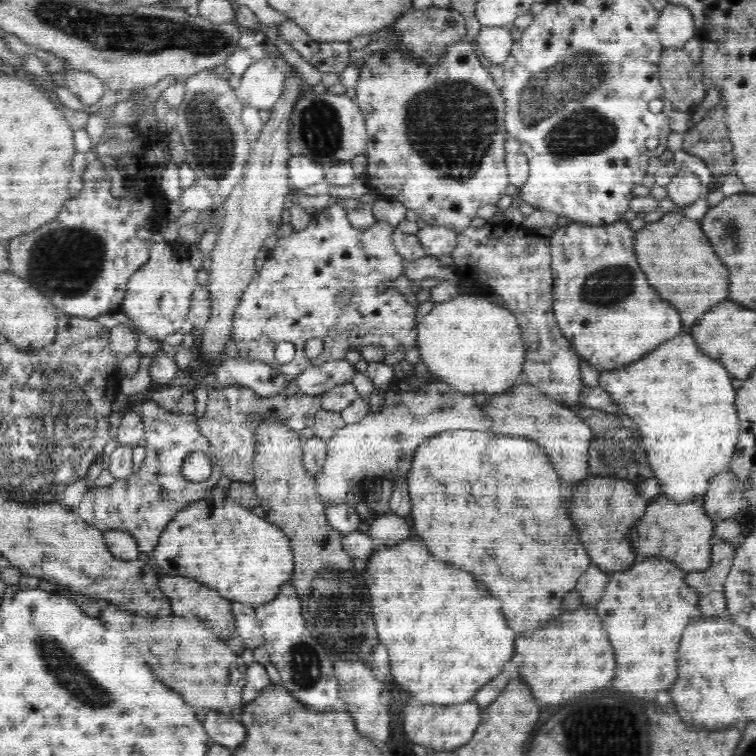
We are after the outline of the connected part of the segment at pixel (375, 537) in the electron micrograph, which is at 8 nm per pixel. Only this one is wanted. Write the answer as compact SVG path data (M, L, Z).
M390 512L380 514L369 523L370 528L367 534L372 537L372 542L378 548L400 544L402 540L410 536L410 526L397 514Z

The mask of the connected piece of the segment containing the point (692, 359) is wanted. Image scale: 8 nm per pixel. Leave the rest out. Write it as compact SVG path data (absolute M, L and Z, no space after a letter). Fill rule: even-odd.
M690 334L670 338L658 350L622 370L601 371L599 385L616 403L619 412L629 416L642 433L648 462L662 494L678 502L693 501L703 496L714 476L729 471L740 428L735 405L737 391L726 367L702 354Z

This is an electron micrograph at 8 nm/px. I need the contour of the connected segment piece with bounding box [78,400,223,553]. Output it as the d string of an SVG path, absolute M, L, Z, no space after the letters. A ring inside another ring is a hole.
M153 400L140 404L138 409L144 423L146 440L143 466L130 478L116 480L110 486L92 486L84 494L78 506L78 514L86 524L102 531L120 530L131 534L139 550L147 553L156 548L160 535L174 516L186 506L204 498L216 487L223 473L218 469L212 445L202 436L194 414L171 413ZM194 452L203 452L212 462L212 474L202 482L190 482L183 475L182 464Z

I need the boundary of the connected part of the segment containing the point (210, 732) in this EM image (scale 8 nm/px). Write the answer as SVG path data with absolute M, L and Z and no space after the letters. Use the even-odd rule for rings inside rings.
M208 711L202 714L202 724L209 739L214 744L236 750L246 740L246 728L238 717L230 717L217 711Z

